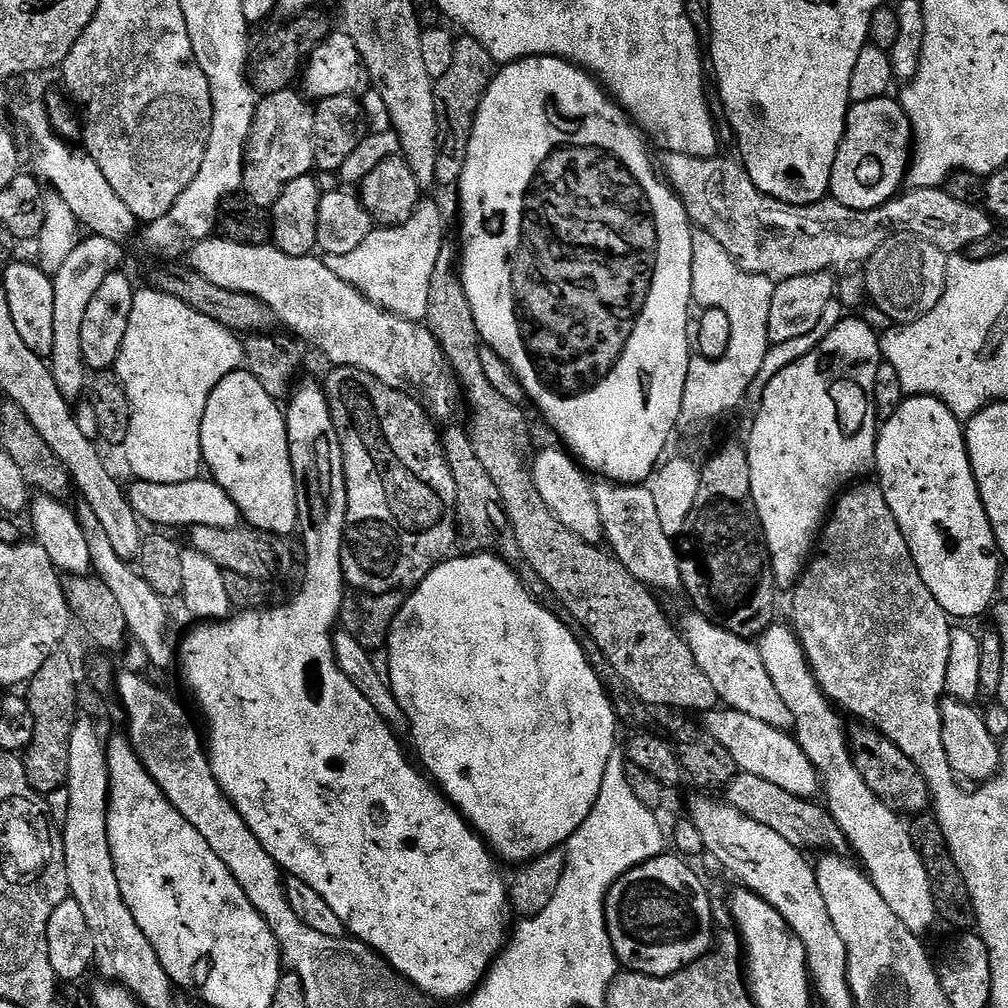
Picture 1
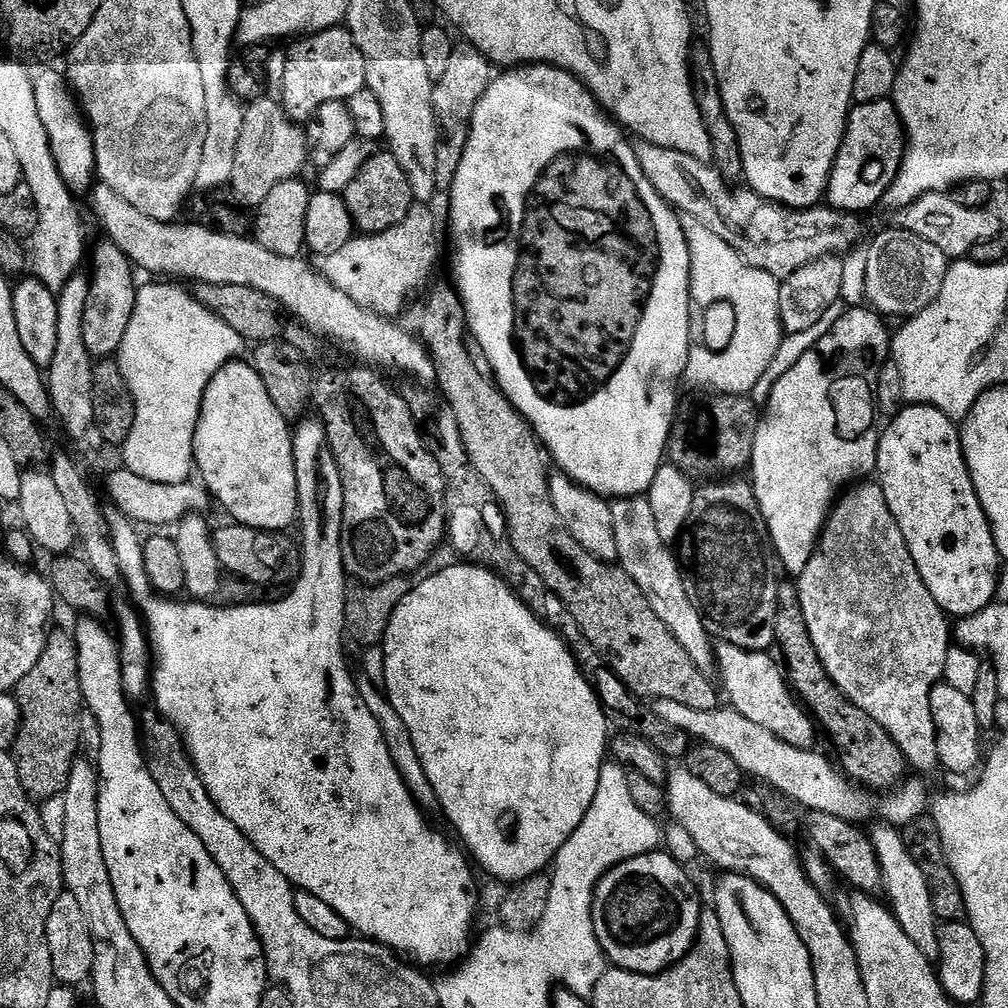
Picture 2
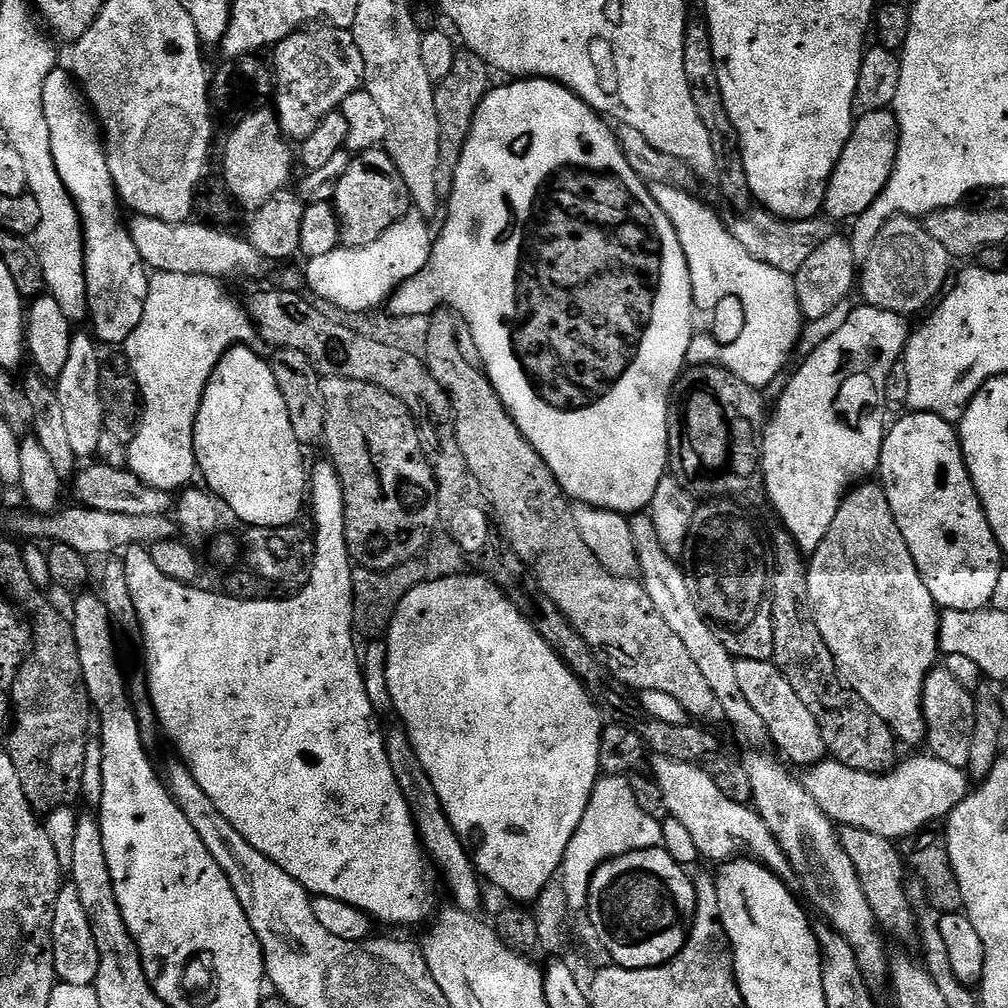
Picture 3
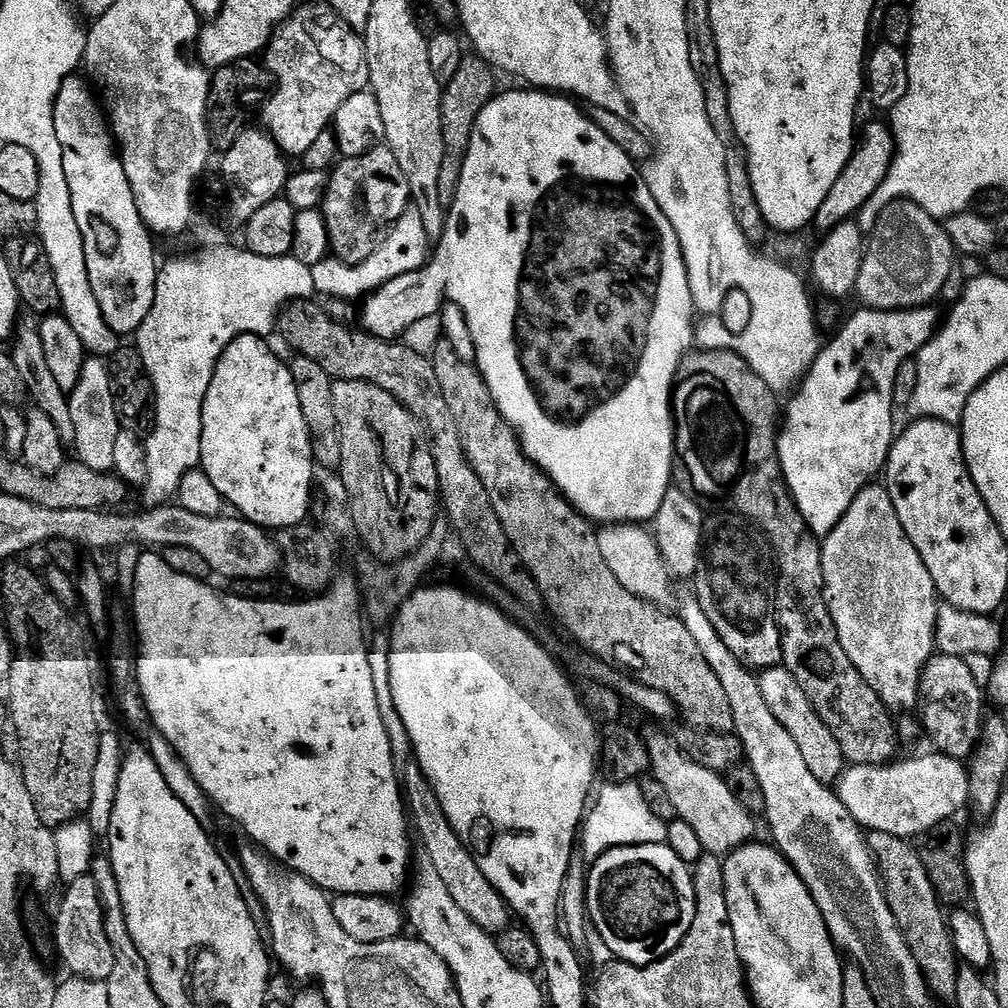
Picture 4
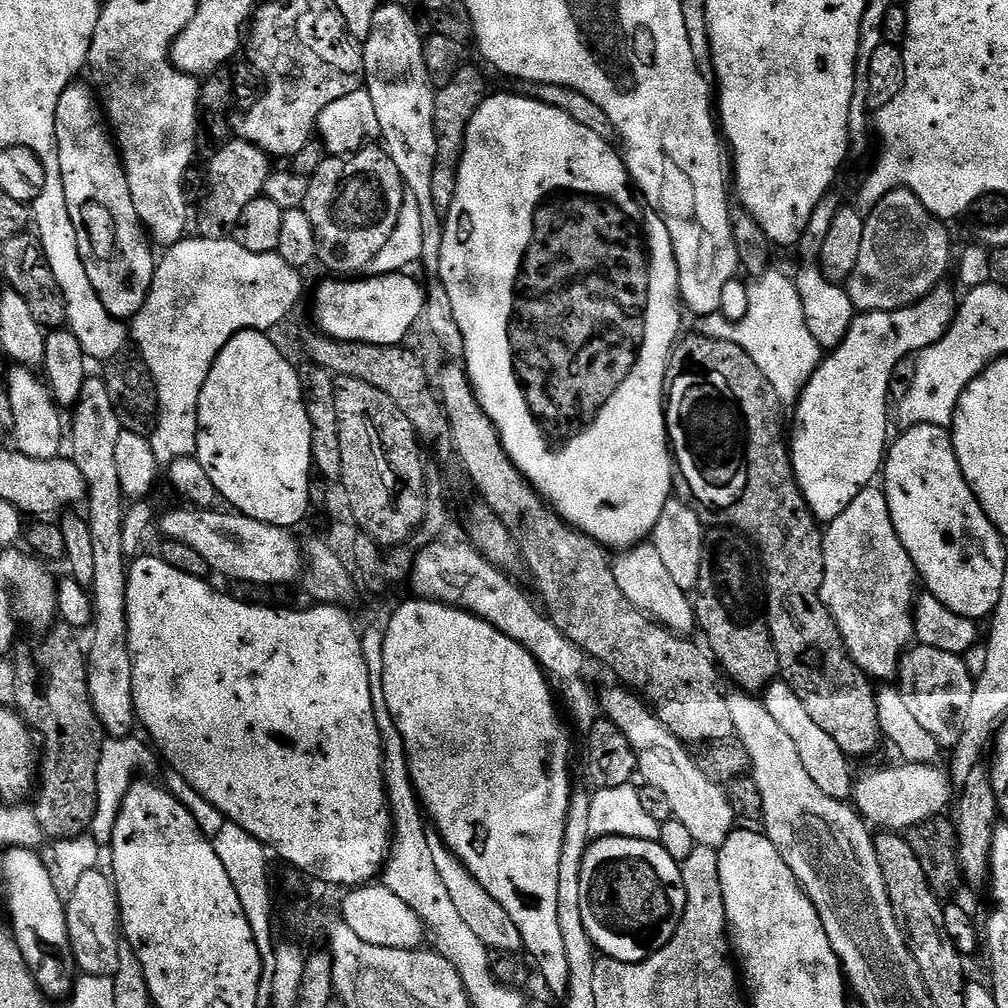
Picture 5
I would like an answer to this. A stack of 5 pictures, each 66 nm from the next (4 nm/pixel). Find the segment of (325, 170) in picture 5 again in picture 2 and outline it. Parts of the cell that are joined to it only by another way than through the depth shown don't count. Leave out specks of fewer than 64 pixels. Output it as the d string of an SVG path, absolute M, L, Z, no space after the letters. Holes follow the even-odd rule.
M387 150L377 151L376 155L366 162L366 166L362 166L358 178L350 182L342 195L346 206L352 212L355 227L359 231L361 228L361 233L364 234L385 232L398 226L398 222L408 217L408 211L414 203L412 187L402 166L398 166L398 158L394 158Z

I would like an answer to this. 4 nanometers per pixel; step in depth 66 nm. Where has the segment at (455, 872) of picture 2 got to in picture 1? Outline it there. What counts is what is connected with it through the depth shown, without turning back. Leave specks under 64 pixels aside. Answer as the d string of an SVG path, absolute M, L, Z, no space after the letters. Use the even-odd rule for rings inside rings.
M312 380L302 384L291 393L287 401L286 419L298 498L298 518L300 519L298 532L299 535L304 535L304 556L308 559L308 565L304 568L304 585L301 586L300 593L293 598L292 604L290 600L290 602L259 612L240 612L219 622L197 623L195 625L197 628L181 642L180 648L178 644L180 668L184 671L184 680L188 683L188 688L192 691L201 714L208 719L206 751L208 761L214 770L214 778L223 790L225 798L236 807L238 814L242 814L254 838L262 842L266 854L270 854L276 867L287 873L291 879L300 880L306 886L310 886L310 890L314 890L314 894L318 894L322 902L326 902L326 906L330 906L330 910L338 914L345 929L355 939L375 950L382 959L387 960L391 968L406 977L414 987L419 988L429 1001L457 1000L460 1002L480 987L484 977L488 975L492 961L500 955L506 943L506 933L509 931L508 916L510 917L508 885L505 877L503 875L500 877L495 864L497 861L484 837L475 831L465 820L464 815L442 795L439 787L415 763L412 765L408 761L408 756L400 745L401 737L393 732L392 725L380 717L378 710L374 710L374 706L370 706L370 702L362 698L358 686L354 686L354 682L350 682L350 678L346 678L346 674L342 674L342 670L336 665L332 638L338 624L340 607L344 604L346 595L340 557L348 509L344 459L323 387Z

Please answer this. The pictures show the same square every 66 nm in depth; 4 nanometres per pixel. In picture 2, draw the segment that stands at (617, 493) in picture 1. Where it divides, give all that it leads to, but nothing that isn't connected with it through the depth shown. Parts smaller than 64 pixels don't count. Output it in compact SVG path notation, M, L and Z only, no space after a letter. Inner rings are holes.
M625 496L611 501L614 538L616 539L616 560L636 585L642 590L646 602L666 622L668 629L678 638L682 650L690 654L690 658L705 674L714 668L714 654L708 632L704 628L702 618L698 618L698 610L694 610L694 602L690 602L690 594L686 594L684 577L680 570L677 553L670 549L669 541L658 534L658 526L654 523L654 510L650 510L650 502L644 496Z

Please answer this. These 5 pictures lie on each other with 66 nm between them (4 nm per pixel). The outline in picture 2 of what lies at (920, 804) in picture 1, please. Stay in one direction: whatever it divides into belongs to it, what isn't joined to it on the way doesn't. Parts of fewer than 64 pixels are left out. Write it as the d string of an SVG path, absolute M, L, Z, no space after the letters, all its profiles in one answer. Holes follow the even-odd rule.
M799 599L779 601L775 609L774 631L778 647L784 651L784 660L788 663L787 679L795 695L812 707L817 722L832 739L832 744L840 755L838 764L843 775L868 790L891 790L897 787L905 779L904 771L909 771L908 761L905 760L900 747L890 738L888 731L874 718L867 716L862 709L856 708L854 702L846 699L836 688L836 683L826 674L818 658L818 650L814 650L814 642L810 642Z

